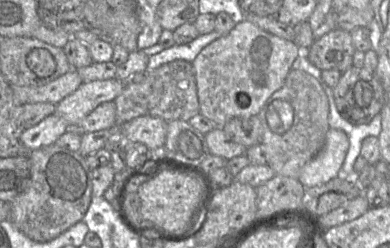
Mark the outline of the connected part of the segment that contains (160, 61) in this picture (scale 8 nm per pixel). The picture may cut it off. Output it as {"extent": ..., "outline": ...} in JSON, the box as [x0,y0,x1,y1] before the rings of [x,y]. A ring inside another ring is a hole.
{"extent":[145,31,221,71],"outline":[[[215,31],[205,35],[199,35],[196,39],[185,45],[173,45],[169,49],[164,49],[162,52],[150,56],[145,71],[151,71],[159,66],[174,61],[185,60],[192,62],[198,53],[208,44],[220,38],[221,35]]]}

